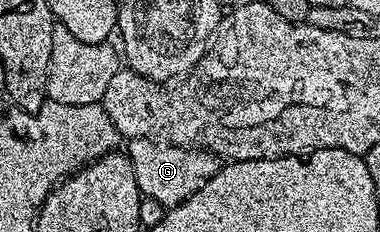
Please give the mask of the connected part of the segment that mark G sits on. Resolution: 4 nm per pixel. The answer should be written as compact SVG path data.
M153 138L129 139L128 157L132 168L136 172L136 184L140 188L143 198L160 200L167 208L179 206L188 196L200 192L212 176L220 169L220 159L216 154L207 150L196 150L185 146L171 146Z

